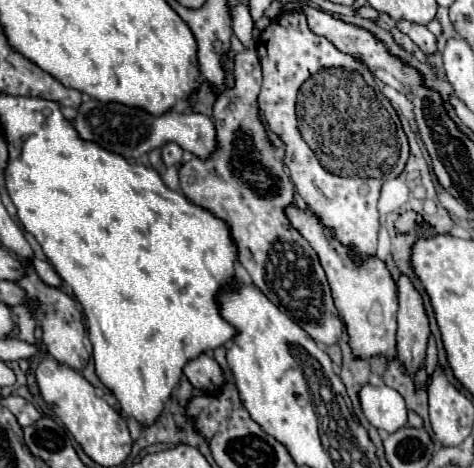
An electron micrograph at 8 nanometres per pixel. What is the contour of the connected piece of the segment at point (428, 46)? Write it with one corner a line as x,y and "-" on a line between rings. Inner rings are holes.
399,19
397,29
401,33
409,35
413,39
413,43
417,43
423,53
435,53
435,35
425,25
419,25
419,23
407,21
407,19

